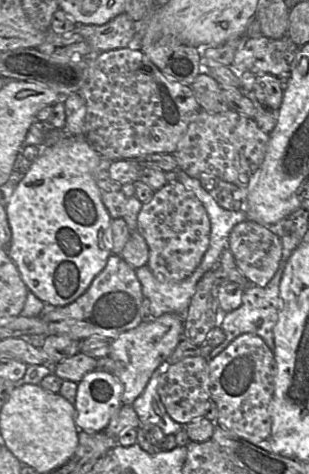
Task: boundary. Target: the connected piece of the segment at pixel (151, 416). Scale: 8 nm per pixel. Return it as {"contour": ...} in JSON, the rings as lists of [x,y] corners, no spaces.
{"contour":[[[160,368],[156,369],[148,381],[145,389],[138,396],[133,404],[133,409],[137,413],[140,425],[144,426],[149,432],[153,425],[158,426],[165,436],[175,435],[182,427],[175,422],[166,412],[158,395],[158,383],[161,375]]]}

